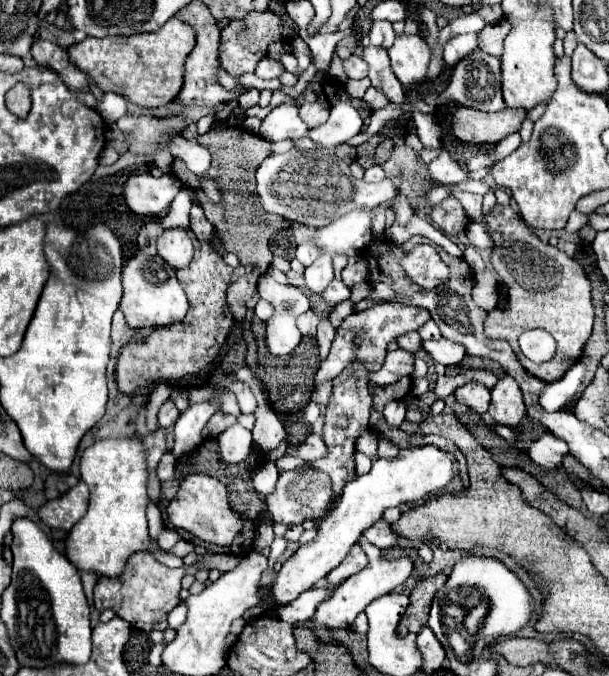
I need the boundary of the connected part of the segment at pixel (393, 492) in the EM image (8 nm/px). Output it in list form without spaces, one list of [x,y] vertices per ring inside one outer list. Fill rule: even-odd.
[[[436,446],[422,448],[406,448],[400,450],[396,458],[378,458],[372,462],[372,470],[356,480],[348,482],[342,496],[336,500],[336,506],[330,514],[318,524],[318,534],[312,542],[300,546],[280,568],[276,580],[272,584],[272,598],[278,606],[290,604],[302,592],[314,588],[314,584],[332,572],[340,560],[346,558],[350,548],[358,542],[362,532],[376,524],[384,510],[390,506],[400,506],[404,502],[420,500],[428,494],[440,492],[452,480],[452,460],[450,454],[438,450]]]

